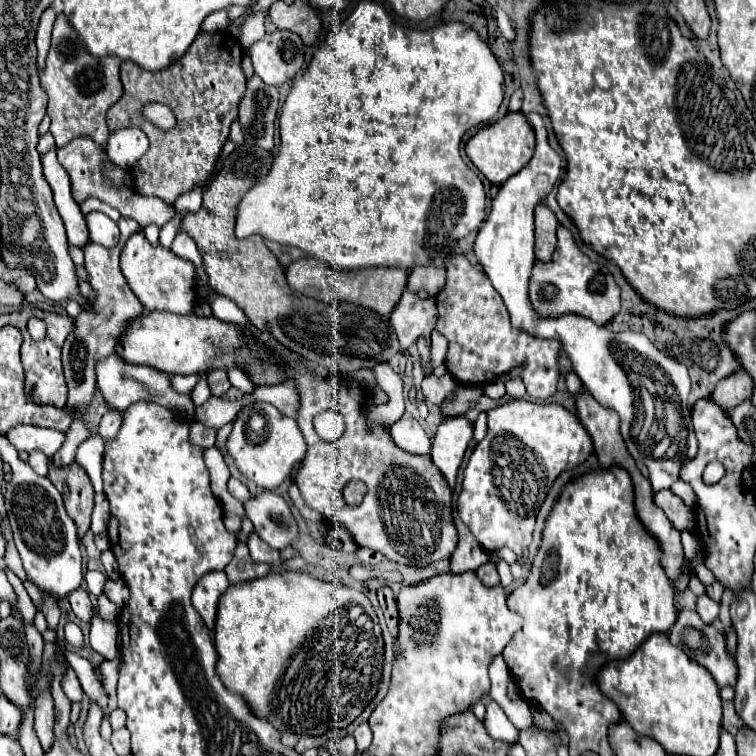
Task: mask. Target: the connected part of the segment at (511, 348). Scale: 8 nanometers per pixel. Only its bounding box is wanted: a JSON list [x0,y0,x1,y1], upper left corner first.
[437,255,559,399]

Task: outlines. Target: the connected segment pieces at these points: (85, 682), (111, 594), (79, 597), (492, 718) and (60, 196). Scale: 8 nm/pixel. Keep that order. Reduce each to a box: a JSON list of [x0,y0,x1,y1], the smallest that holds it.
[[67,653,99,697],[105,579,129,607],[69,589,93,621],[483,701,517,741],[51,189,89,247]]

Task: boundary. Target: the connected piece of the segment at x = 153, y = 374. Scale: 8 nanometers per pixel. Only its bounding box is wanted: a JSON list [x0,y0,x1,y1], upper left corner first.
[97,355,195,421]

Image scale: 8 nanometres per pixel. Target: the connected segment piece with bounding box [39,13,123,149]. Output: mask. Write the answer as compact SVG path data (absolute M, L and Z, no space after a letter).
M63 13L57 15L53 27L53 41L47 55L45 69L39 71L39 81L43 91L49 95L47 115L51 117L51 133L55 137L57 147L67 145L77 137L91 137L101 149L107 147L109 129L105 123L105 113L119 101L123 95L121 79L119 79L119 65L117 57L93 57L85 51L79 43L77 33L69 25Z

